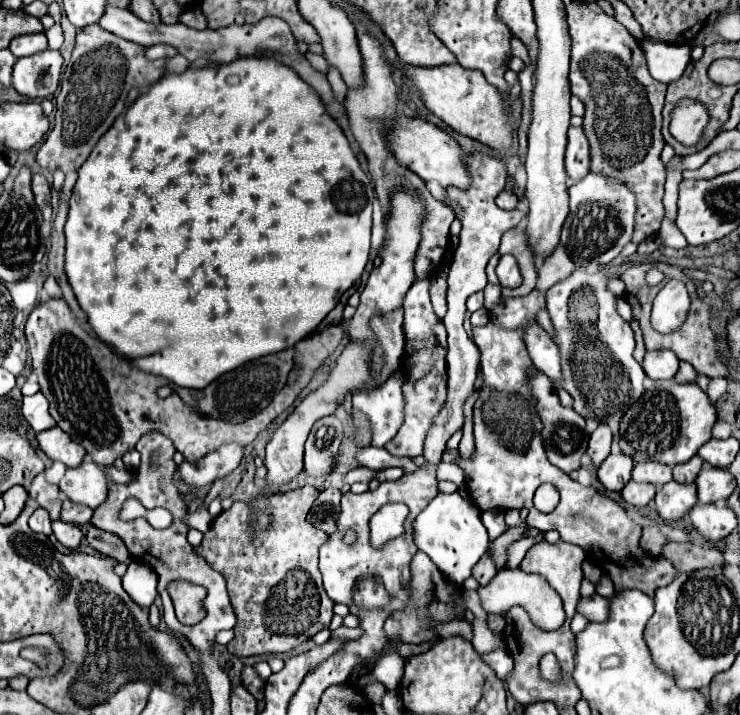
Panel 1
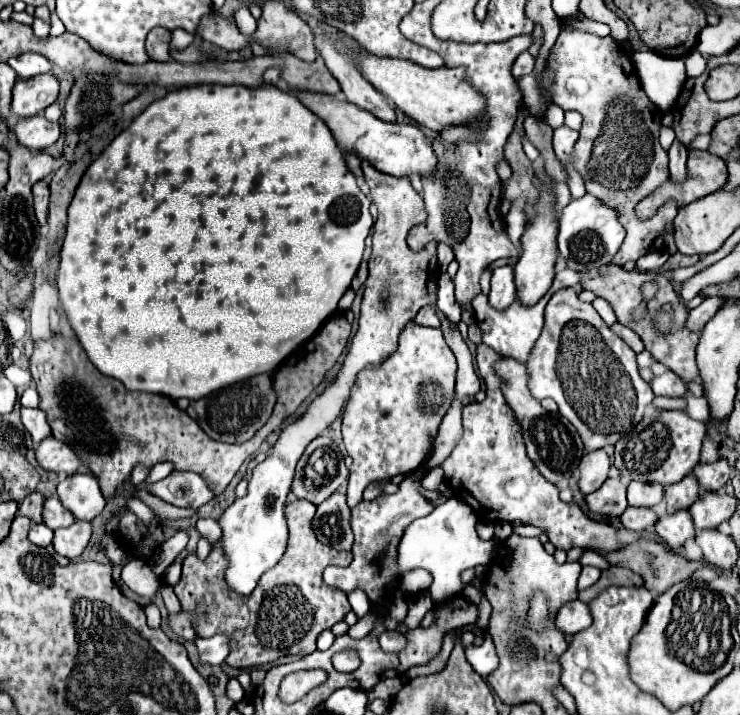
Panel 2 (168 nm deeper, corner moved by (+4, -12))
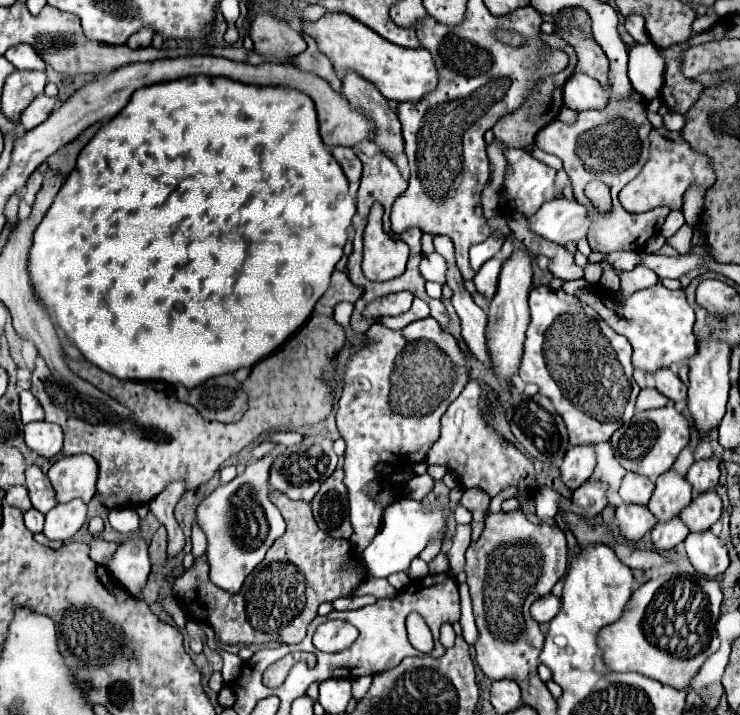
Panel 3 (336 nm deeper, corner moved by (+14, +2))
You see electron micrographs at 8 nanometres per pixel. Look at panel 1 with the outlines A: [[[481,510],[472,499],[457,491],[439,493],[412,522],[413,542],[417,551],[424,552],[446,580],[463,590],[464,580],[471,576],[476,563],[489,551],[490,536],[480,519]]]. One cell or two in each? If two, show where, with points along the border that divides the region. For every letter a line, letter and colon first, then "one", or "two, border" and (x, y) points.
A: one

